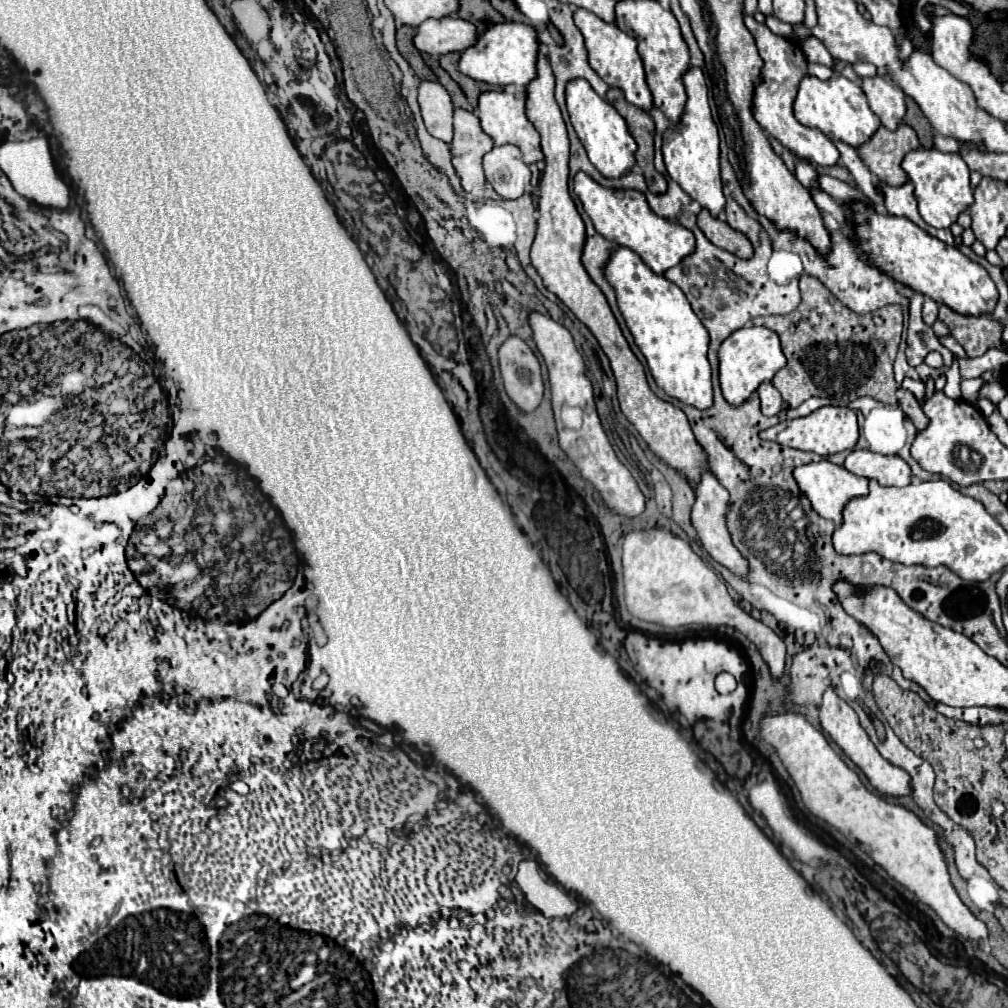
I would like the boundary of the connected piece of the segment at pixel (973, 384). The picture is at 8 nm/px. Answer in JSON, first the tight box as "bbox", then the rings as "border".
{"bbox":[960,378,986,404],"border":[[[972,378],[972,380],[962,380],[960,382],[960,390],[962,390],[962,398],[966,400],[966,402],[970,402],[970,404],[976,404],[978,402],[978,392],[980,392],[980,388],[984,386],[986,382],[982,380],[982,378]]]}

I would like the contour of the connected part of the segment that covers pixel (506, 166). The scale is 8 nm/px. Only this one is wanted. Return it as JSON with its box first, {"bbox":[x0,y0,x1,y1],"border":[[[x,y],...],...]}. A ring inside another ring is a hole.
{"bbox":[484,144,532,200],"border":[[[512,144],[494,146],[484,156],[484,172],[494,190],[506,200],[520,198],[532,178],[530,166],[522,160],[520,150]]]}

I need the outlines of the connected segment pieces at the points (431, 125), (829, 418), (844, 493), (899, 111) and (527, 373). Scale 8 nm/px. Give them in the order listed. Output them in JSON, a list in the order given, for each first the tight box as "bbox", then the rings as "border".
[{"bbox":[418,82,454,142],"border":[[[420,82],[418,102],[422,106],[422,118],[428,132],[444,142],[452,142],[452,114],[454,104],[450,94],[440,82]]]},{"bbox":[776,406,858,456],"border":[[[824,406],[804,418],[796,418],[796,420],[788,420],[776,426],[778,434],[776,434],[776,442],[782,446],[790,446],[796,450],[808,450],[808,452],[816,452],[820,456],[830,456],[836,452],[844,452],[844,450],[852,450],[856,446],[858,440],[858,420],[856,420],[856,412],[850,408],[842,408],[842,406]]]},{"bbox":[794,460,868,526],"border":[[[822,460],[822,462],[812,462],[806,466],[800,466],[794,470],[794,478],[800,486],[800,490],[806,494],[806,498],[812,502],[812,508],[826,520],[834,520],[836,526],[840,526],[842,520],[842,510],[844,506],[856,498],[856,496],[866,496],[868,494],[868,478],[864,476],[856,476],[852,472],[848,472],[844,466],[836,466],[830,460]]]},{"bbox":[862,76,906,130],"border":[[[882,76],[864,78],[862,90],[868,96],[870,110],[880,118],[882,126],[886,126],[888,130],[896,130],[906,114],[906,94]]]},{"bbox":[498,336,544,412],"border":[[[510,336],[500,346],[498,358],[508,396],[520,410],[532,412],[544,394],[541,366],[534,352],[522,338]]]}]

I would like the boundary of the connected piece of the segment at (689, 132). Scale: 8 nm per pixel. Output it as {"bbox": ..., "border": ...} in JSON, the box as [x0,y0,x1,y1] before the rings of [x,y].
{"bbox":[662,68,726,218],"border":[[[690,68],[684,74],[684,86],[687,94],[688,107],[680,120],[680,126],[672,126],[670,138],[664,138],[662,154],[672,180],[702,208],[710,210],[714,218],[724,212],[726,198],[722,194],[722,178],[720,178],[720,136],[718,128],[712,120],[710,104],[708,104],[708,86],[700,68]]]}

